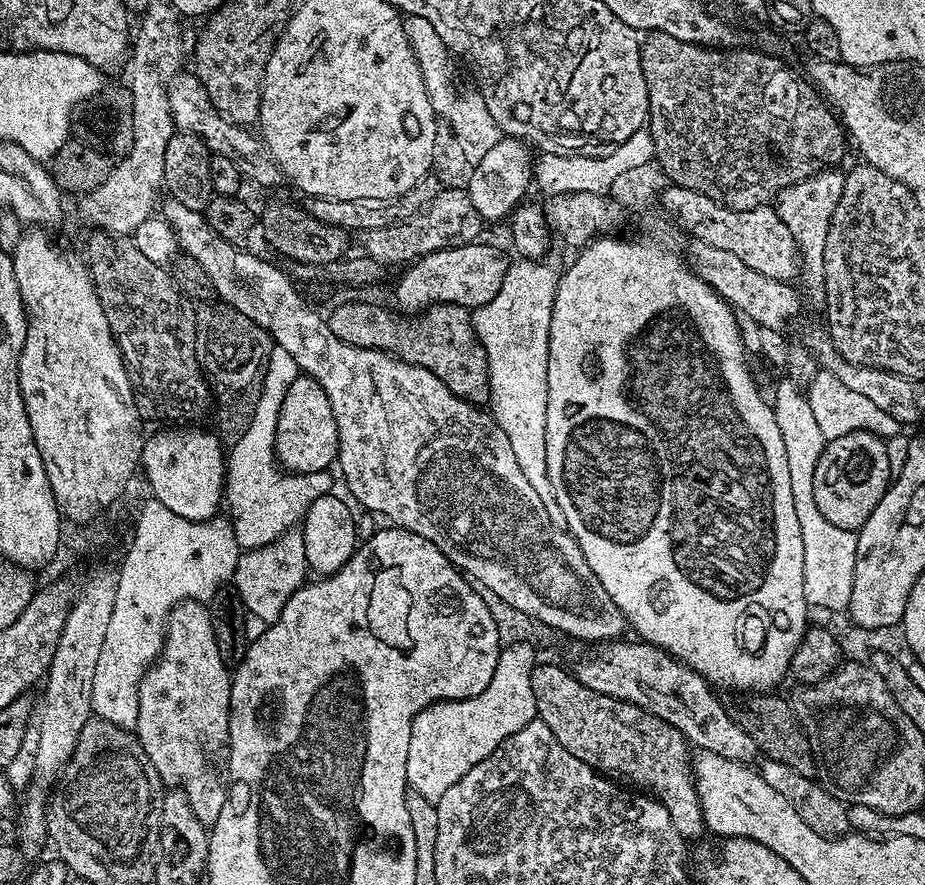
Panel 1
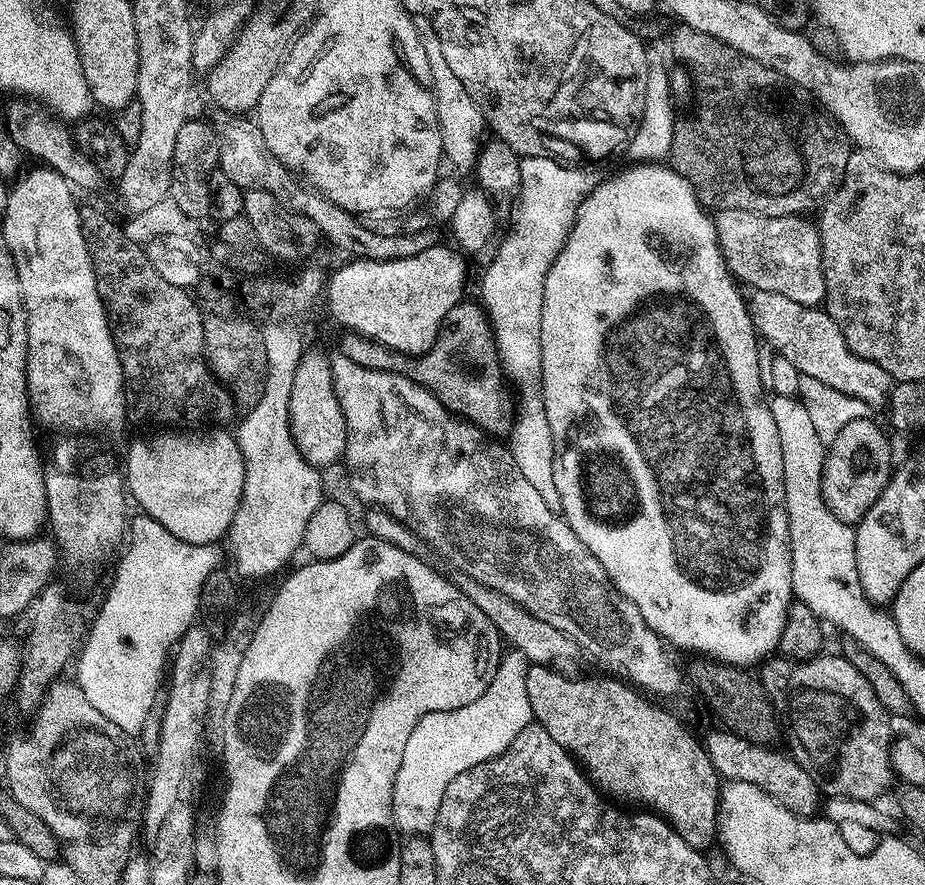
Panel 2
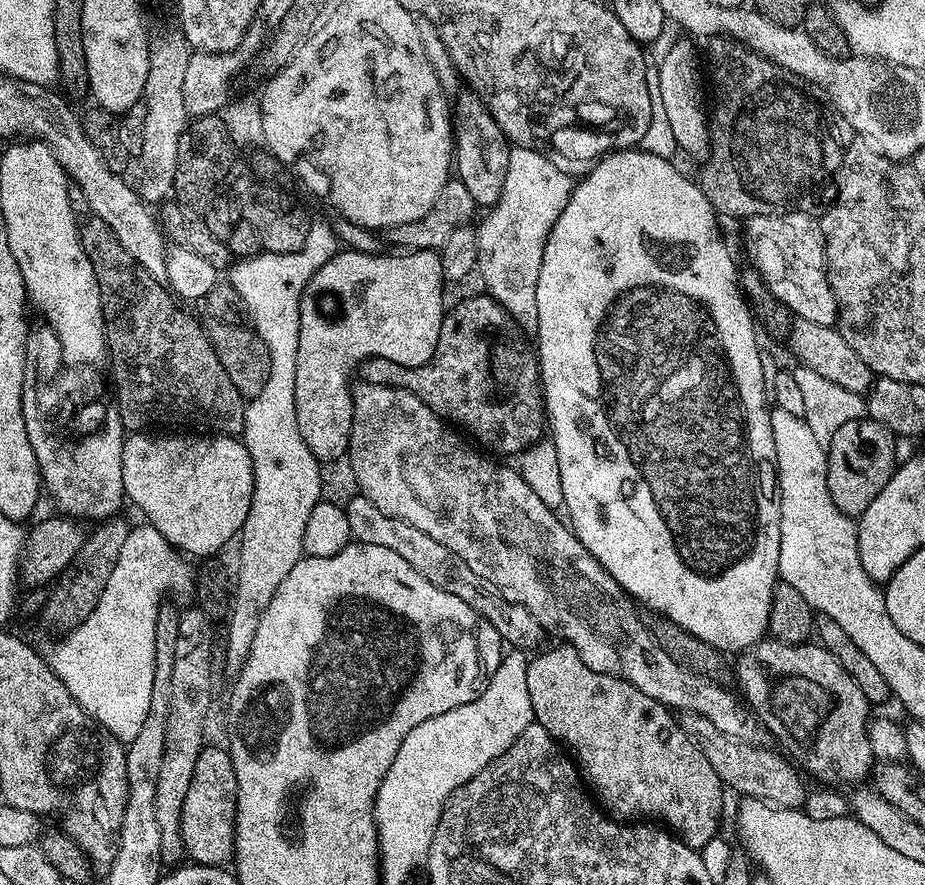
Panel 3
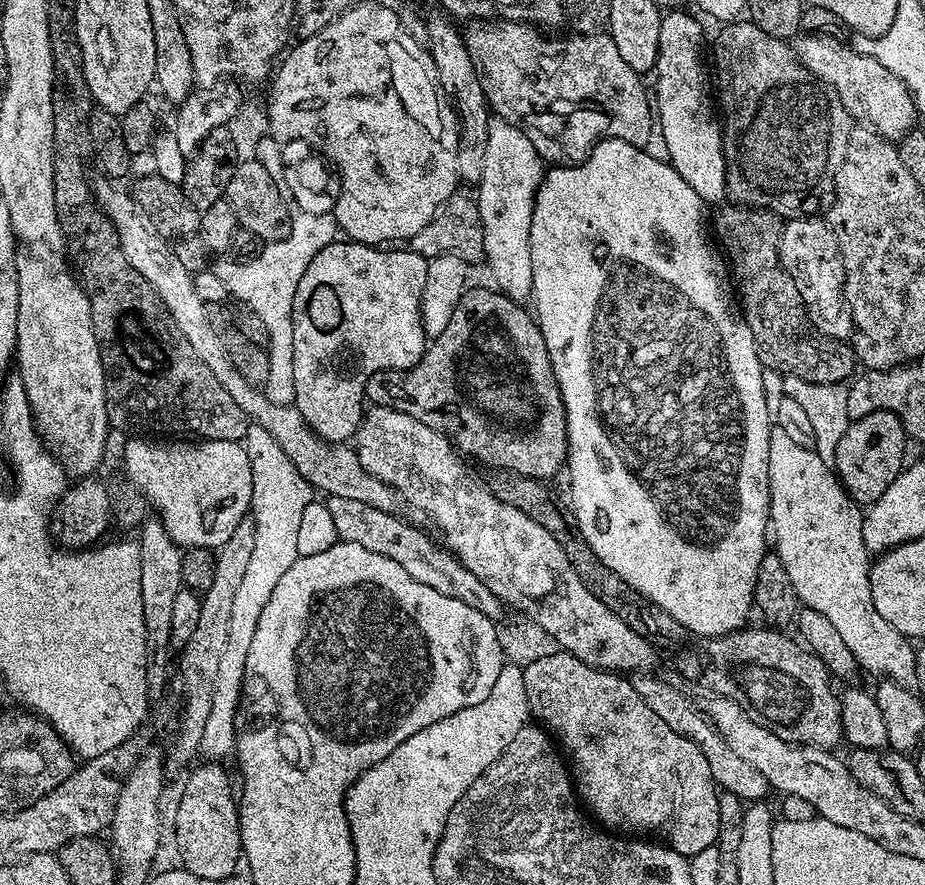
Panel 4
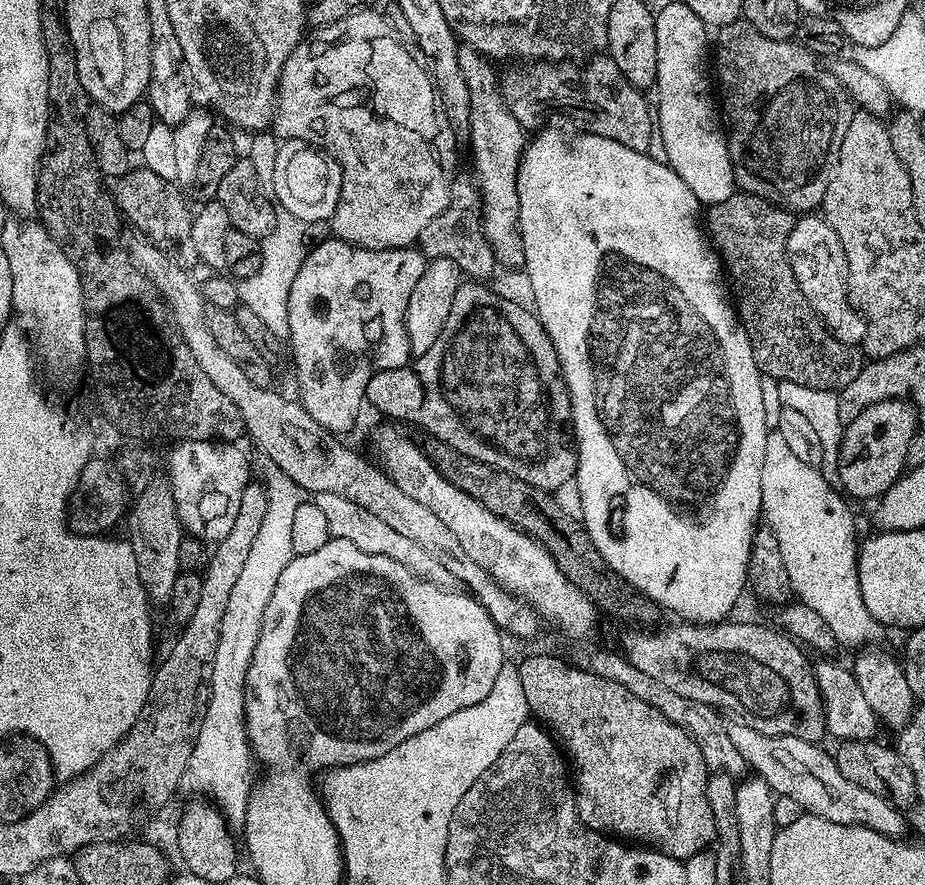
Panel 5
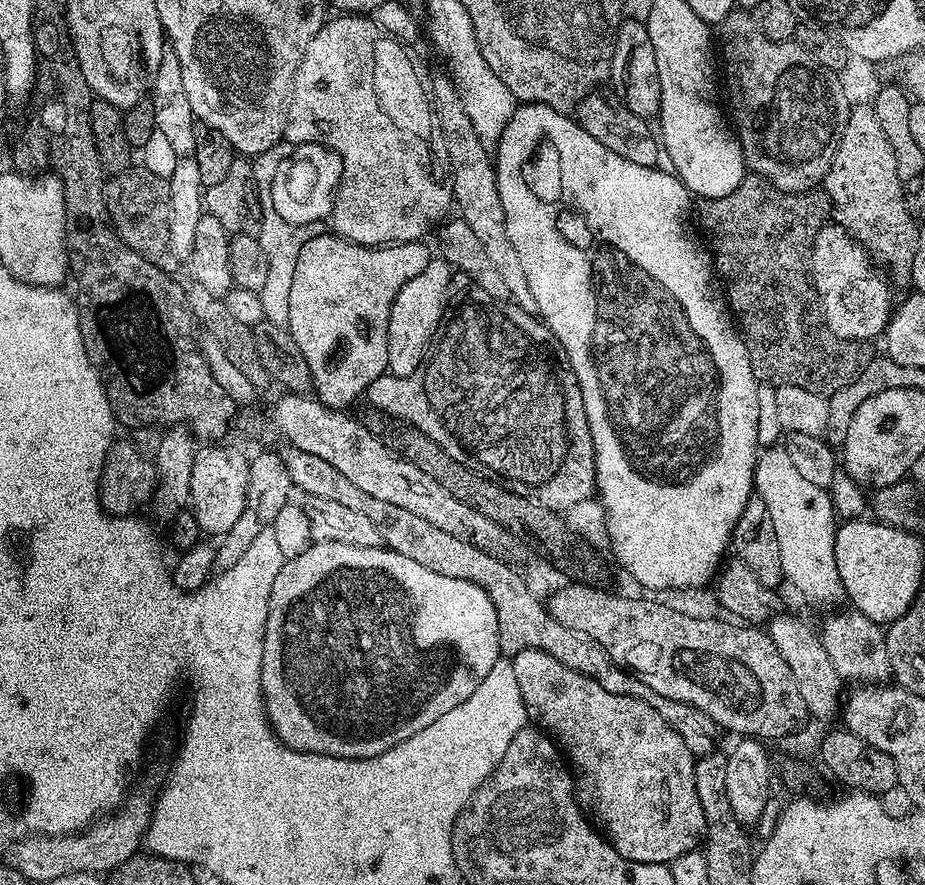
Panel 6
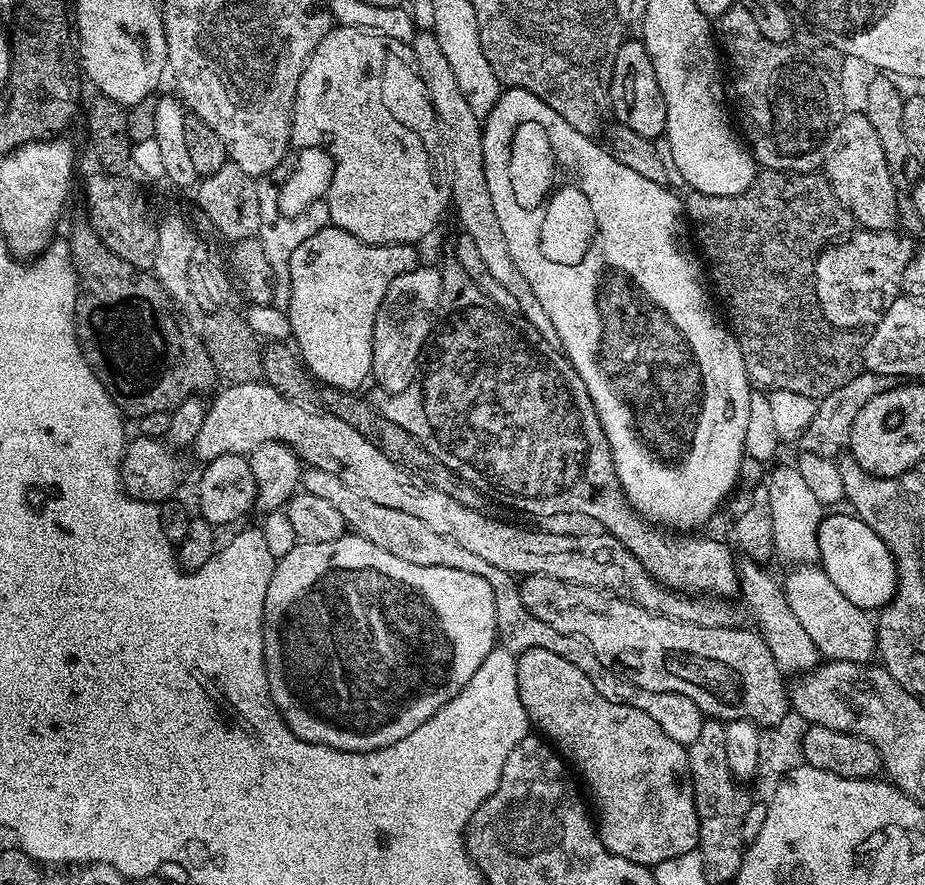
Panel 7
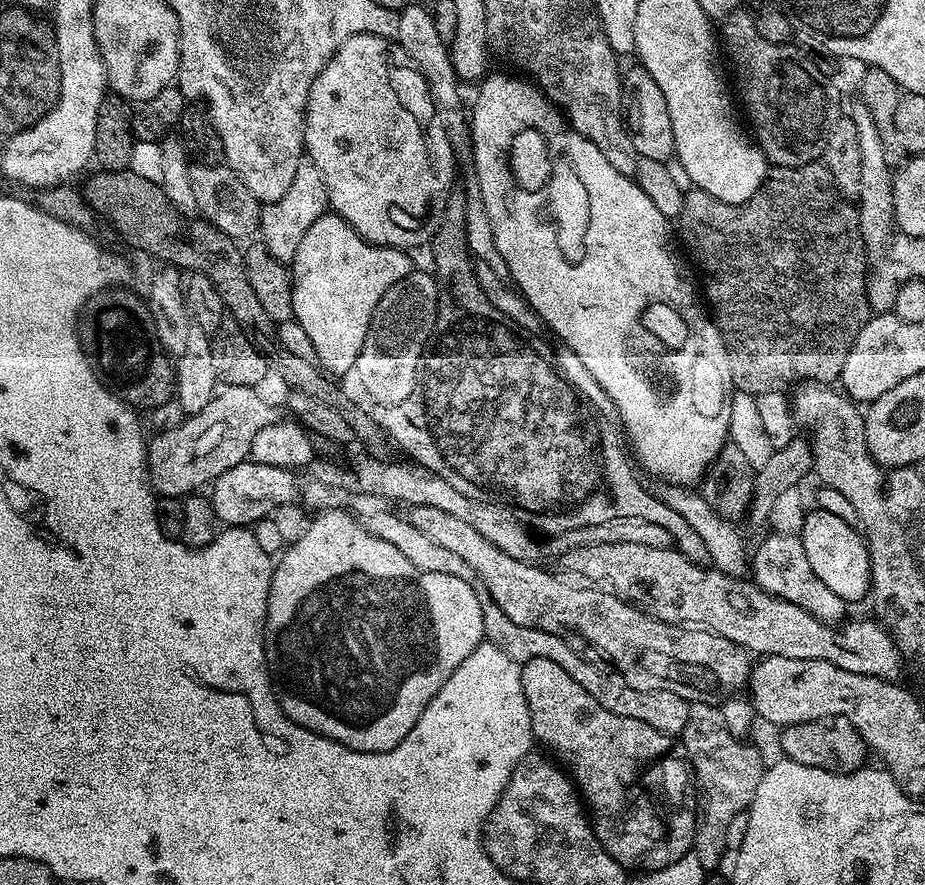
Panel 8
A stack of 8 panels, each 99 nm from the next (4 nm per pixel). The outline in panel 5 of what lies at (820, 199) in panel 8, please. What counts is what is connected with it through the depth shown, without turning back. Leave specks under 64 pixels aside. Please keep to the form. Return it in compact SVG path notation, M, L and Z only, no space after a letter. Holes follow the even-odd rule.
M739 190L726 198L726 202L707 205L706 216L707 212L707 235L730 281L736 315L740 317L740 325L750 338L754 362L760 367L761 373L767 379L777 382L798 382L798 386L810 386L810 390L839 393L840 389L850 386L850 382L854 382L854 378L858 378L864 369L866 357L859 347L838 342L838 338L832 336L802 294L798 278L794 278L794 270L788 261L788 239L797 217L766 198Z

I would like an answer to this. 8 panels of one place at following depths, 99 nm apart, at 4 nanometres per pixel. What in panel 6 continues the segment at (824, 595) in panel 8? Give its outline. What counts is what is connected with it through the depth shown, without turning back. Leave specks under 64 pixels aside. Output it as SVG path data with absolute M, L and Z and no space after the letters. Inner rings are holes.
M847 610L848 612L836 612L824 620L824 625L819 625L820 641L826 646L826 654L830 654L830 662L834 662L834 670L838 670L841 681L856 680L857 685L875 684L883 685L893 679L892 667L890 666L890 654L886 654L885 629L876 624L870 618L866 618L861 612Z

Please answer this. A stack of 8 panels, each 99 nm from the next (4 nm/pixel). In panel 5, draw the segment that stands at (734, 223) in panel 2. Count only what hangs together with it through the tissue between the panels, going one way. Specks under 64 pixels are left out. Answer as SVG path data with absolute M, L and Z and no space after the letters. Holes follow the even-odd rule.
M804 214L797 219L788 239L788 261L798 278L802 294L838 342L853 346L863 345L866 334L864 317L848 297L848 263L838 242L838 234L820 214Z

